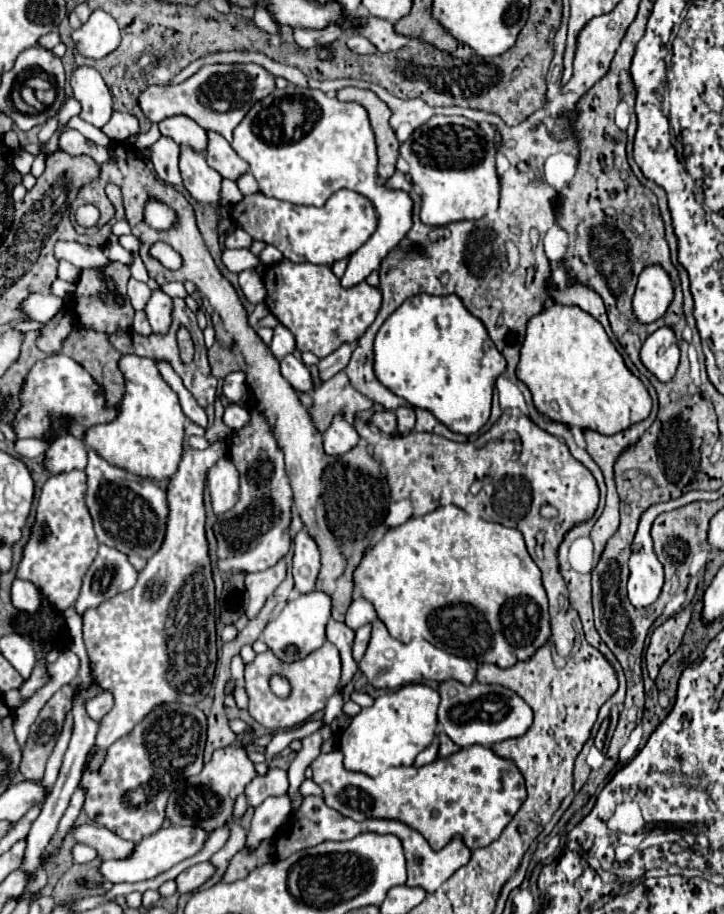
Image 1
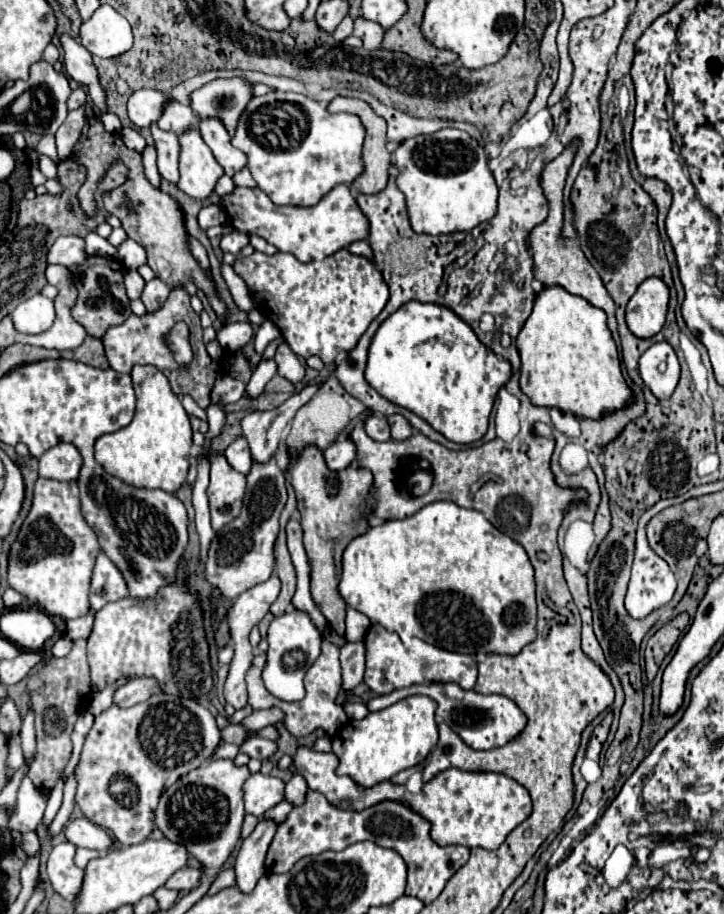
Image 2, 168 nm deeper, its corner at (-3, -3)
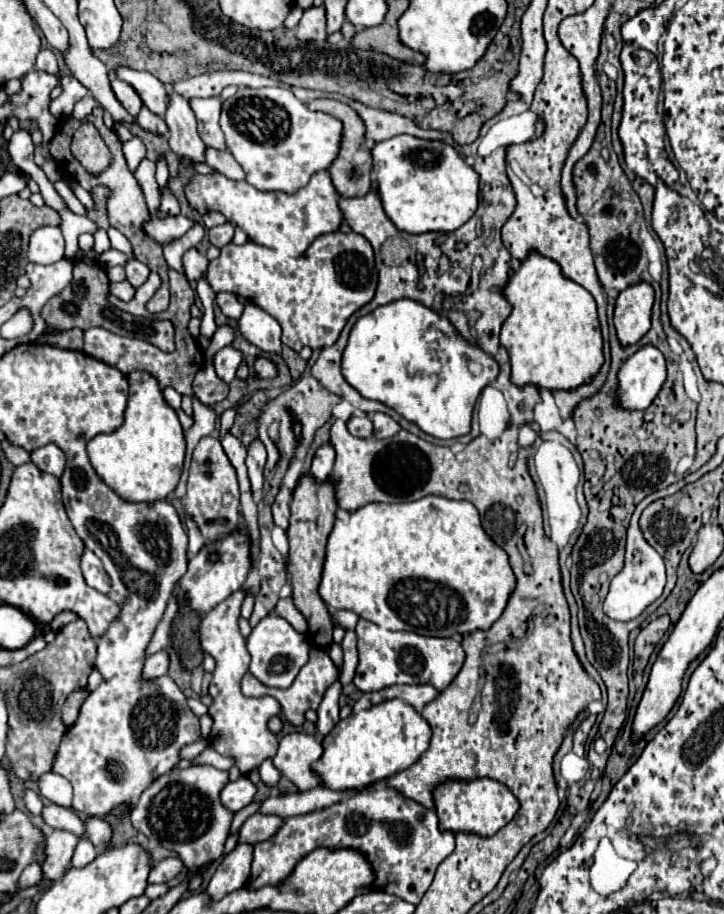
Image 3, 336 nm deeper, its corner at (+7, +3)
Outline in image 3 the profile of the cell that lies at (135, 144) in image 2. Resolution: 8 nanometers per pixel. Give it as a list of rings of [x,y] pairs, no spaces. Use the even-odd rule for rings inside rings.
[[[132,137],[130,141],[124,143],[124,157],[126,157],[130,171],[134,171],[138,167],[138,163],[144,159],[144,155],[146,155],[144,143],[138,137]]]

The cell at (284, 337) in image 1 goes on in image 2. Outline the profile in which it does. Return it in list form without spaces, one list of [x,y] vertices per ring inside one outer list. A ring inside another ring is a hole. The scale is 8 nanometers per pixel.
[[[270,359],[270,361],[262,361],[254,373],[252,373],[252,379],[250,383],[246,385],[246,395],[248,397],[258,397],[262,395],[266,383],[272,379],[272,375],[276,375],[276,363]]]

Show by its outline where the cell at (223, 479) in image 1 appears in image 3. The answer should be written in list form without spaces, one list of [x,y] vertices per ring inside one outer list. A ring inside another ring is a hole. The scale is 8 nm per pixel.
[[[204,437],[192,455],[188,493],[186,493],[186,513],[194,517],[202,535],[210,541],[228,535],[240,525],[240,491],[236,481],[236,471],[230,465],[220,441],[216,437]]]

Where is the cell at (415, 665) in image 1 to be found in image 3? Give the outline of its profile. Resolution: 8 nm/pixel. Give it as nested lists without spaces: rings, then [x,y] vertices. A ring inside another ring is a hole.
[[[358,619],[358,667],[354,675],[354,685],[360,691],[380,691],[396,683],[430,683],[438,691],[444,691],[464,665],[464,649],[454,639],[436,639],[416,635],[412,631],[392,631],[380,625],[374,625],[366,619]]]

